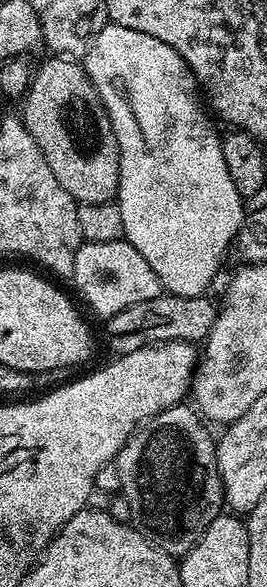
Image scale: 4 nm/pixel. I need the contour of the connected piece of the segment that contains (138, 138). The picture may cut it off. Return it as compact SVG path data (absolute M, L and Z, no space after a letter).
M106 23L101 31L94 36L87 45L85 53L85 67L105 110L109 114L109 122L113 126L113 134L119 143L119 194L117 203L121 210L121 222L123 223L123 236L138 250L141 258L153 266L153 274L163 283L164 289L172 296L201 296L208 291L207 287L215 280L219 272L219 263L223 255L235 243L235 236L239 232L245 219L243 212L244 197L233 186L233 178L229 178L229 166L225 166L225 154L221 154L221 136L215 133L213 125L207 121L208 113L201 103L200 93L197 91L195 76L191 73L191 67L173 50L173 46L165 46L165 42L152 38L150 34L141 34L141 30L129 30L129 26Z

